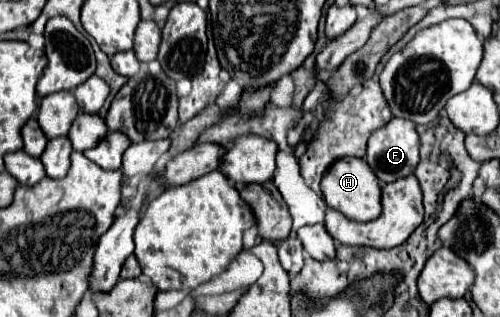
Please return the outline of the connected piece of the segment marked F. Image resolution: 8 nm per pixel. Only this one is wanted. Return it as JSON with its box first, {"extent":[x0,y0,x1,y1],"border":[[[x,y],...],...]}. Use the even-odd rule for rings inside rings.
{"extent":[365,118,419,184],"border":[[[391,118],[385,126],[381,126],[379,130],[371,134],[367,142],[365,160],[381,184],[389,184],[389,182],[395,182],[399,178],[413,174],[419,162],[419,134],[415,130],[415,124],[407,122],[405,118]]]}

